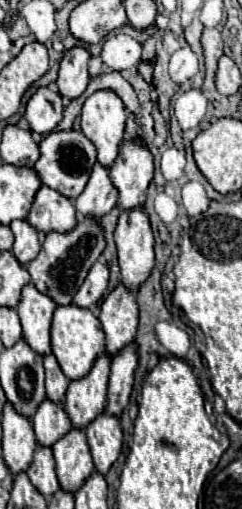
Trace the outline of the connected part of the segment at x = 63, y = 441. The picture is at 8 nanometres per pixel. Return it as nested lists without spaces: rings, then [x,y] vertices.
[[[72,428],[58,442],[54,442],[52,452],[60,486],[68,492],[76,492],[94,470],[86,432],[82,428]]]

